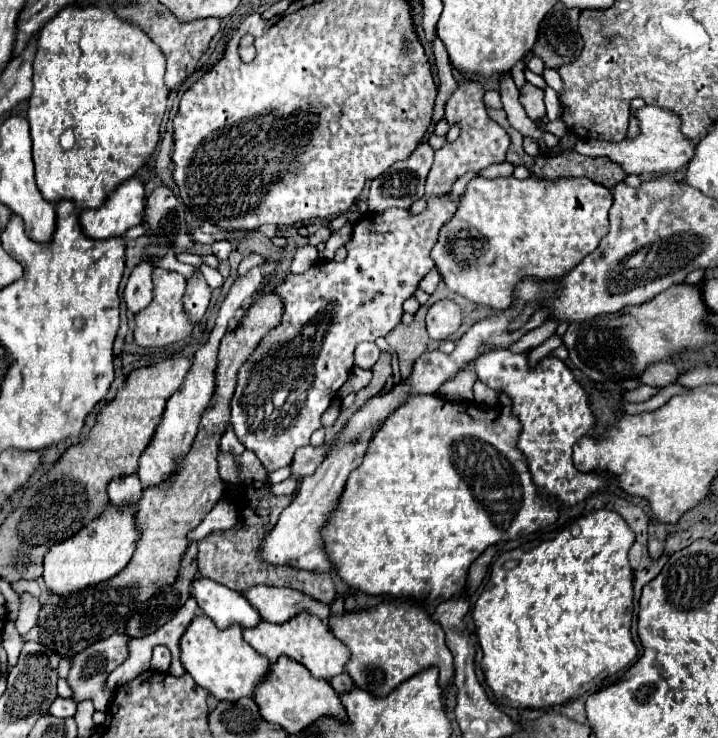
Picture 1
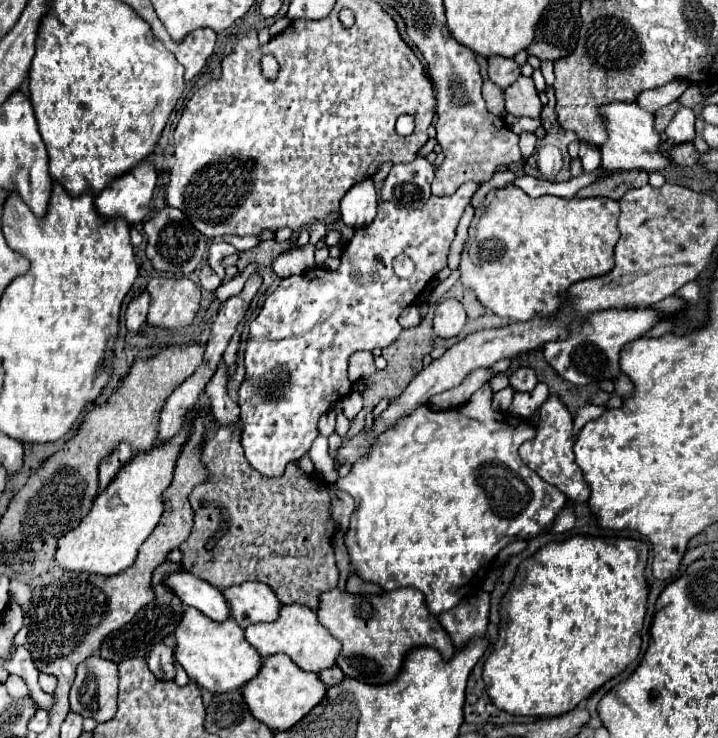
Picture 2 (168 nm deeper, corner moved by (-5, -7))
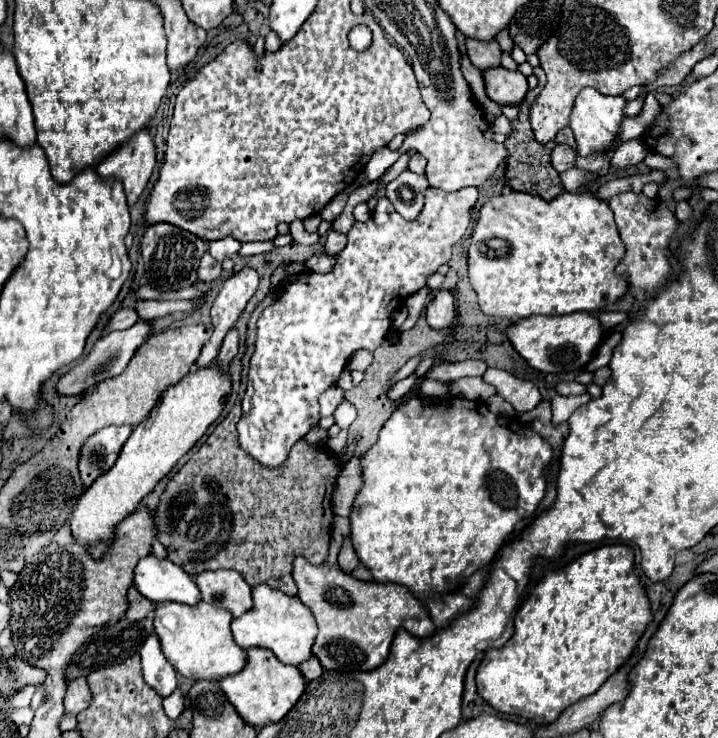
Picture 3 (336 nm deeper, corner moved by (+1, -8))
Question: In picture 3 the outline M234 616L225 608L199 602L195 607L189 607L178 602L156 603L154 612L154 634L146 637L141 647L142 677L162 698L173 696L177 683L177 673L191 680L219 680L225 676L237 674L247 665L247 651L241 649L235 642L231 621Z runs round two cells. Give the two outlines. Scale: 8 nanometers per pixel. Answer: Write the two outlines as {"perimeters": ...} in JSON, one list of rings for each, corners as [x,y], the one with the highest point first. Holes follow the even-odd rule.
{"perimeters":[[[[178,602],[156,603],[154,612],[154,634],[159,638],[165,659],[175,668],[176,673],[191,680],[219,680],[225,676],[237,674],[247,665],[247,651],[241,649],[235,642],[231,621],[234,616],[225,608],[199,602],[195,607],[189,607]]],[[[155,634],[146,637],[139,653],[142,677],[162,698],[173,696],[177,683],[175,668],[165,659],[159,638]]]]}

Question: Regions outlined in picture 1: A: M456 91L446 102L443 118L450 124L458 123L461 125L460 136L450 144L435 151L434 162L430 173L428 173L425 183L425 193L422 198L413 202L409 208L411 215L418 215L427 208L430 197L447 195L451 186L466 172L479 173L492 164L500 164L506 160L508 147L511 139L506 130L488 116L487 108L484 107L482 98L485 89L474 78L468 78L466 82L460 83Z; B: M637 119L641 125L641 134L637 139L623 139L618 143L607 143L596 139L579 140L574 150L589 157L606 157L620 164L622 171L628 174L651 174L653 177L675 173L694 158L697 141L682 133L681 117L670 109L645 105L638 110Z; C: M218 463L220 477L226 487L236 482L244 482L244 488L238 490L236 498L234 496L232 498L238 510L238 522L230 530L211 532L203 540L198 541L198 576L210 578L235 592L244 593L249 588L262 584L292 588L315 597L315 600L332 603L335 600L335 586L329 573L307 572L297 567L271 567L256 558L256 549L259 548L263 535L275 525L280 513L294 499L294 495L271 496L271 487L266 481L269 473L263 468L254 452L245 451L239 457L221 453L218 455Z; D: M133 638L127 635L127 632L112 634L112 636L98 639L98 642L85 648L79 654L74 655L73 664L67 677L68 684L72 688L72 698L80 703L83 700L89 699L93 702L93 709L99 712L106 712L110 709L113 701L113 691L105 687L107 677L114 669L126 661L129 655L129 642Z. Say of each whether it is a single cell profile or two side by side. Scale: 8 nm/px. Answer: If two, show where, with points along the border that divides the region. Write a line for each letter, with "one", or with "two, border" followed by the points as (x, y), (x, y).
A: one
B: one
C: one
D: one

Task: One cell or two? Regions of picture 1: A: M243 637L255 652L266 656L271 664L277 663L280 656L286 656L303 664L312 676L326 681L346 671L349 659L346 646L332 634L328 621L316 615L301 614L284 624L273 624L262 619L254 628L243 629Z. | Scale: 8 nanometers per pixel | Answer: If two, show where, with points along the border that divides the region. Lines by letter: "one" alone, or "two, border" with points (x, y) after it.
A: one

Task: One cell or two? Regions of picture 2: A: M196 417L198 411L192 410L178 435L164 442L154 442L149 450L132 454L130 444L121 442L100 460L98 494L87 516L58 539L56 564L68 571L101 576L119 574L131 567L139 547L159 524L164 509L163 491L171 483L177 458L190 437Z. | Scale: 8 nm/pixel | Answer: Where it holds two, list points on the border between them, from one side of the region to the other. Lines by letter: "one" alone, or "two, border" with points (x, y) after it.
A: two, border (132, 454), (108, 484), (98, 490)

